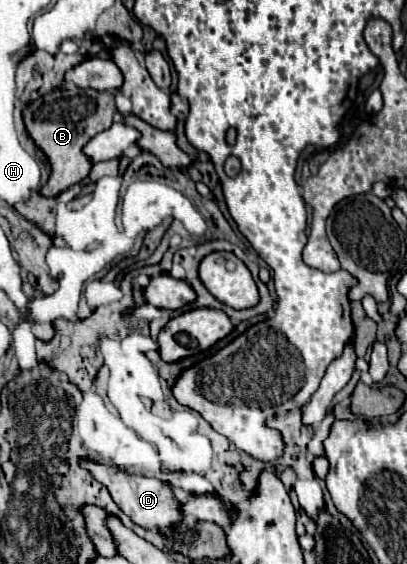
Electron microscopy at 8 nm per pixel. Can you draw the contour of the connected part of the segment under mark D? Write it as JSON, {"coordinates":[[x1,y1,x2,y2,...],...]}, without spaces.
{"coordinates":[[79,459,79,465,85,467,99,483,103,483,109,493,113,495,113,501,127,513,137,525,147,529,171,529,175,523,179,523,179,501,171,493,171,487,165,485,159,479,147,479,139,475,129,475,121,471,115,465,103,465,93,459]]}

